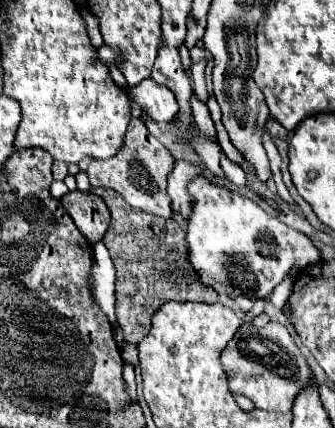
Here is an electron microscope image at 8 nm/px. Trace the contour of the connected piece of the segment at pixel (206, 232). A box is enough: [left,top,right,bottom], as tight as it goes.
[187,178,319,300]

